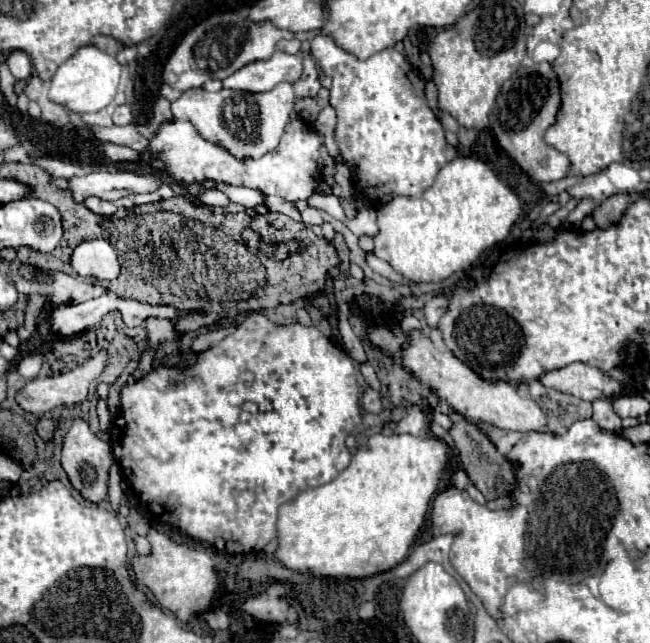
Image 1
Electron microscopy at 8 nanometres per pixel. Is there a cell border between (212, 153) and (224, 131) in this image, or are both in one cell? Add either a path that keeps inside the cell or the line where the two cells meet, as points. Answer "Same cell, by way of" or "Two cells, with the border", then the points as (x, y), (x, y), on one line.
Two cells, with the border (186, 120), (195, 126), (201, 133), (201, 136), (204, 136), (207, 140), (216, 141), (217, 144), (224, 145), (235, 156), (255, 158)

